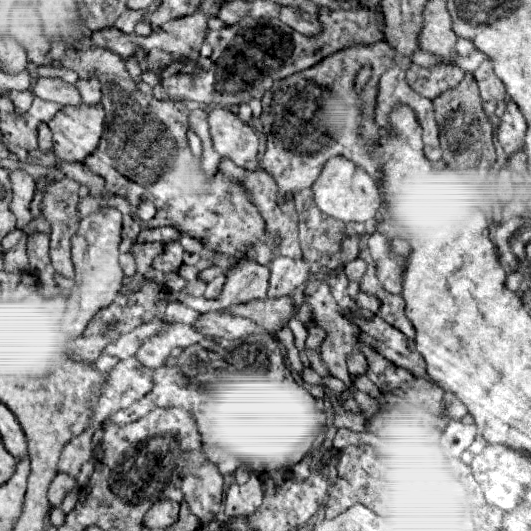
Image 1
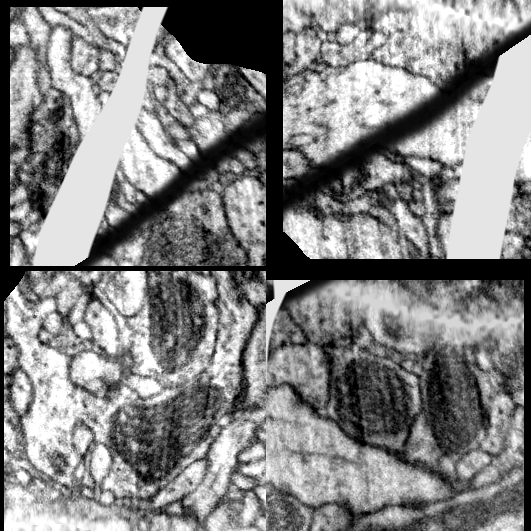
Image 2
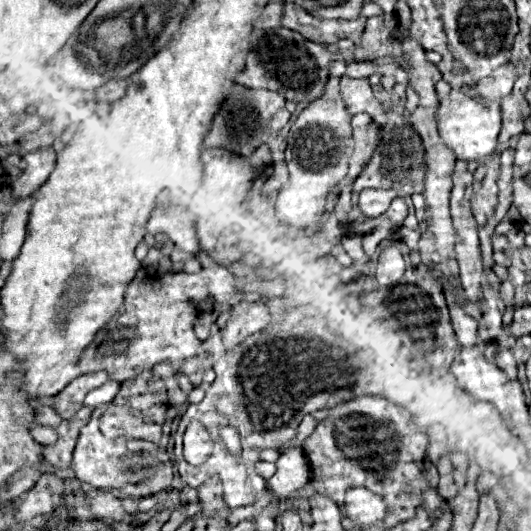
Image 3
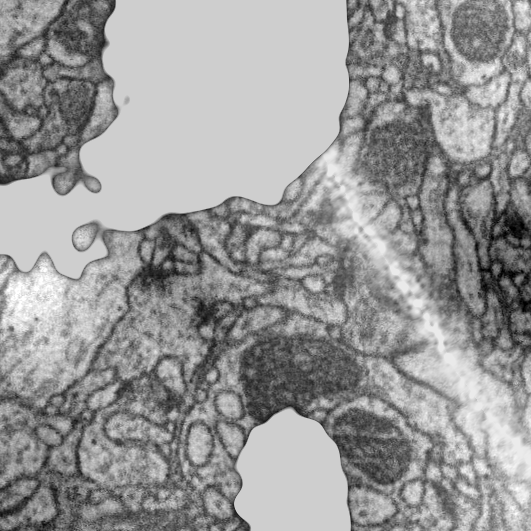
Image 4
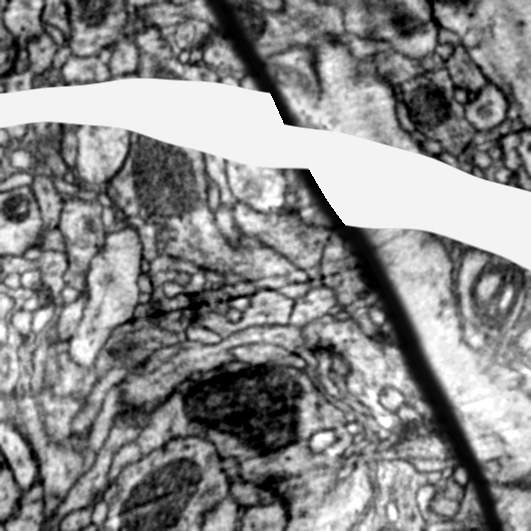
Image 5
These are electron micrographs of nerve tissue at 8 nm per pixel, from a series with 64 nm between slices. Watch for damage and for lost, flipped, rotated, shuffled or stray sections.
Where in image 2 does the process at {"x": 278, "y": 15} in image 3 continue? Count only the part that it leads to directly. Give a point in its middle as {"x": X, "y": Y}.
{"x": 471, "y": 463}

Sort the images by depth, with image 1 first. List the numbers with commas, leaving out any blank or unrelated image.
1, 5, 2, 4, 3

